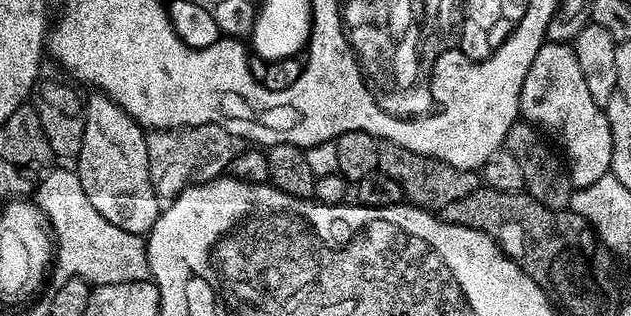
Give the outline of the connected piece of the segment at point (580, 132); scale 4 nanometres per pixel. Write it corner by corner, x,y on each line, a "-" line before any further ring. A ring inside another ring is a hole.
549,41
542,44
535,59
532,60
532,65
528,65
528,77
524,77
524,85
520,89
518,109
525,122
534,124
543,132
551,131
562,142
567,155
565,158
568,160
568,174
575,188
587,187
592,185
592,181
600,181
600,177
611,174
612,129
608,125
605,110
596,106
592,101
592,93
588,93
588,85
584,85
580,61
576,61
576,53
571,44

